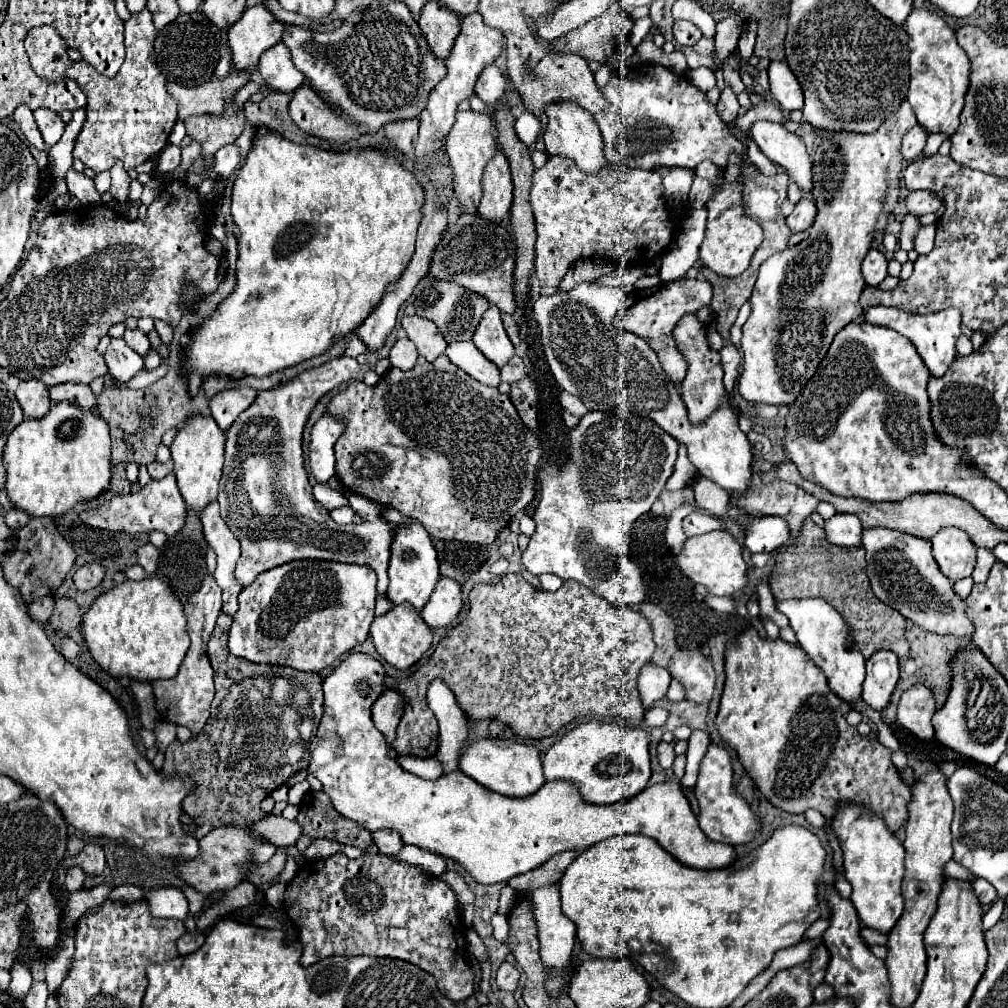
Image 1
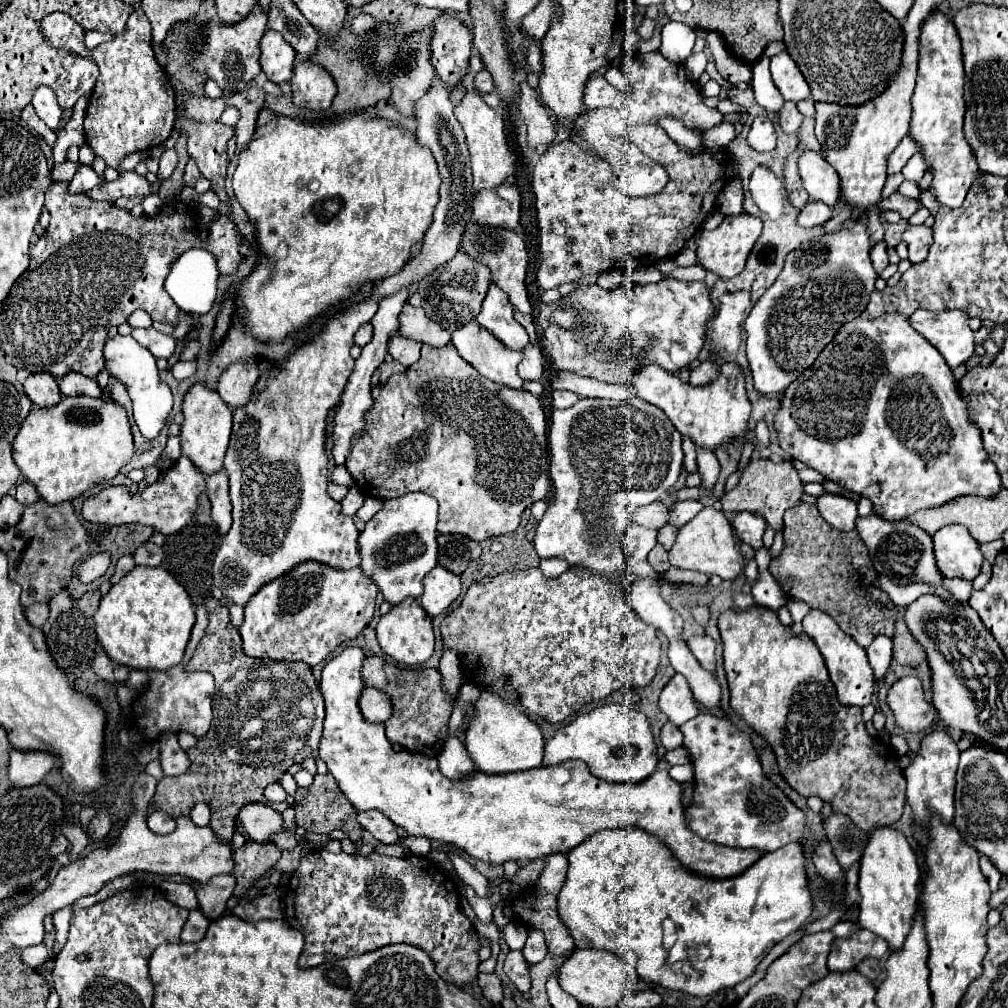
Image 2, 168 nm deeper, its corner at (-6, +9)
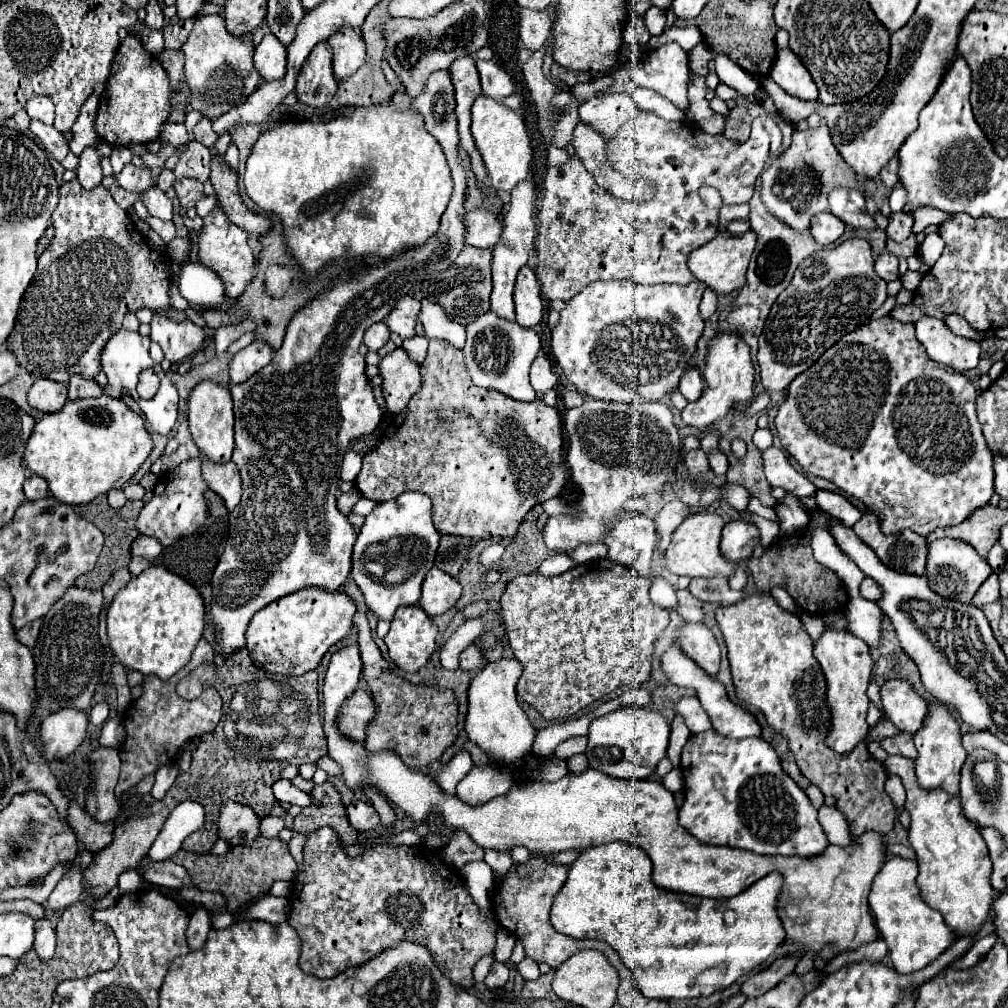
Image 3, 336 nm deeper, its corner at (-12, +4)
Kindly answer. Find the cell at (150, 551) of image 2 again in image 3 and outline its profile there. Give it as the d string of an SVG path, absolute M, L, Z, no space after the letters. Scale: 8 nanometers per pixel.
M133 557L133 559L131 559L131 565L129 565L129 571L131 571L133 575L139 575L141 571L145 571L145 569L151 567L151 565L153 565L153 561L147 559L147 557Z

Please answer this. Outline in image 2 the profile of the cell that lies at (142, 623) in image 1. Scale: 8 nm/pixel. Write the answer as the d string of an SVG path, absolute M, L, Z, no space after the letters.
M135 566L101 598L101 604L93 618L97 640L113 662L135 670L167 670L169 666L179 664L183 658L185 646L191 636L191 628L195 624L195 606L185 588L165 568Z

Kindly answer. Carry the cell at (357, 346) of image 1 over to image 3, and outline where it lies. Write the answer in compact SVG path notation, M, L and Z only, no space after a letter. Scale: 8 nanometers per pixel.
M379 321L365 331L363 343L367 345L369 351L379 351L389 341L389 335L391 335L391 331L387 329L387 325L383 321Z

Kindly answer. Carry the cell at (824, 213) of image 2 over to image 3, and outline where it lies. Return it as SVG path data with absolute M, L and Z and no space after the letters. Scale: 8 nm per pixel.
M817 213L811 219L811 227L809 227L813 239L821 245L829 245L833 241L837 241L843 231L845 231L845 223L841 219L837 219L833 213Z

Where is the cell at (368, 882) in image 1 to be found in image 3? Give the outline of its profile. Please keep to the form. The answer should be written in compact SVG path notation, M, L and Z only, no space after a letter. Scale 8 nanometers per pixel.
M321 827L319 831L313 831L309 833L307 837L307 843L305 843L305 849L303 849L303 855L305 855L305 867L303 867L303 873L295 879L293 883L293 893L291 893L291 915L289 915L289 925L297 931L299 939L301 939L301 959L299 959L299 967L305 971L305 973L311 973L315 977L321 977L321 979L327 979L327 977L335 977L339 973L343 973L345 969L349 967L357 967L357 965L363 965L365 961L373 959L377 953L381 953L383 949L389 949L389 947L395 947L397 943L409 939L413 943L421 943L425 947L431 949L433 957L435 957L435 965L445 973L445 977L449 977L455 985L461 985L463 989L469 989L475 985L475 979L473 979L473 967L475 963L487 955L487 953L493 953L495 949L495 927L489 925L483 921L481 913L479 913L479 907L473 903L473 899L469 897L465 885L463 885L463 879L459 873L455 873L446 863L441 861L440 857L434 853L434 850L429 850L425 845L421 846L407 846L400 845L398 847L391 847L391 844L387 844L385 839L388 838L388 834L376 835L375 837L367 837L363 833L359 833L359 839L357 844L365 845L365 842L370 842L371 846L367 853L359 855L359 857L349 857L343 849L343 843L339 841L337 833L331 831L329 827Z

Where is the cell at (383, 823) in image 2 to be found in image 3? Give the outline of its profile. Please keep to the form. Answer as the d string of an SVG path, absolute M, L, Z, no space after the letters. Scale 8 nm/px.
M355 801L355 803L347 805L347 817L349 817L349 823L361 833L377 831L381 827L375 807L369 803L363 803L363 801Z

